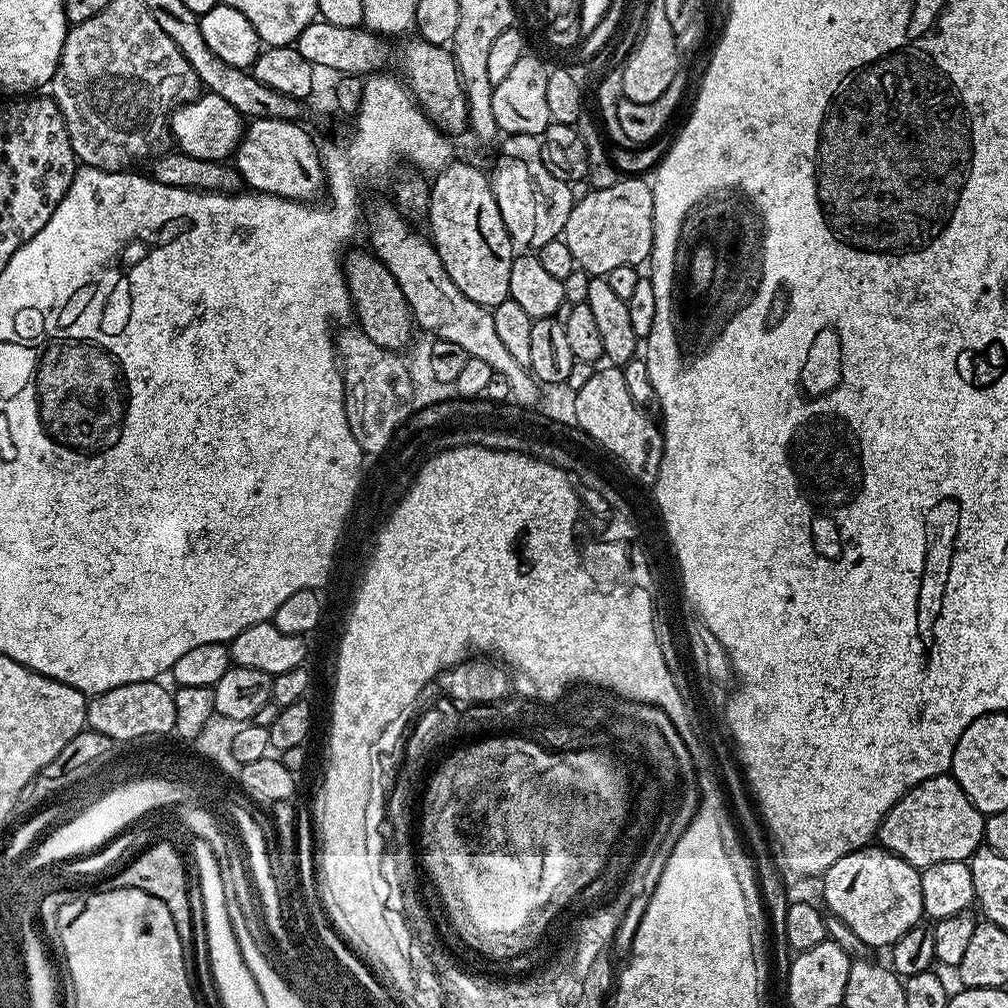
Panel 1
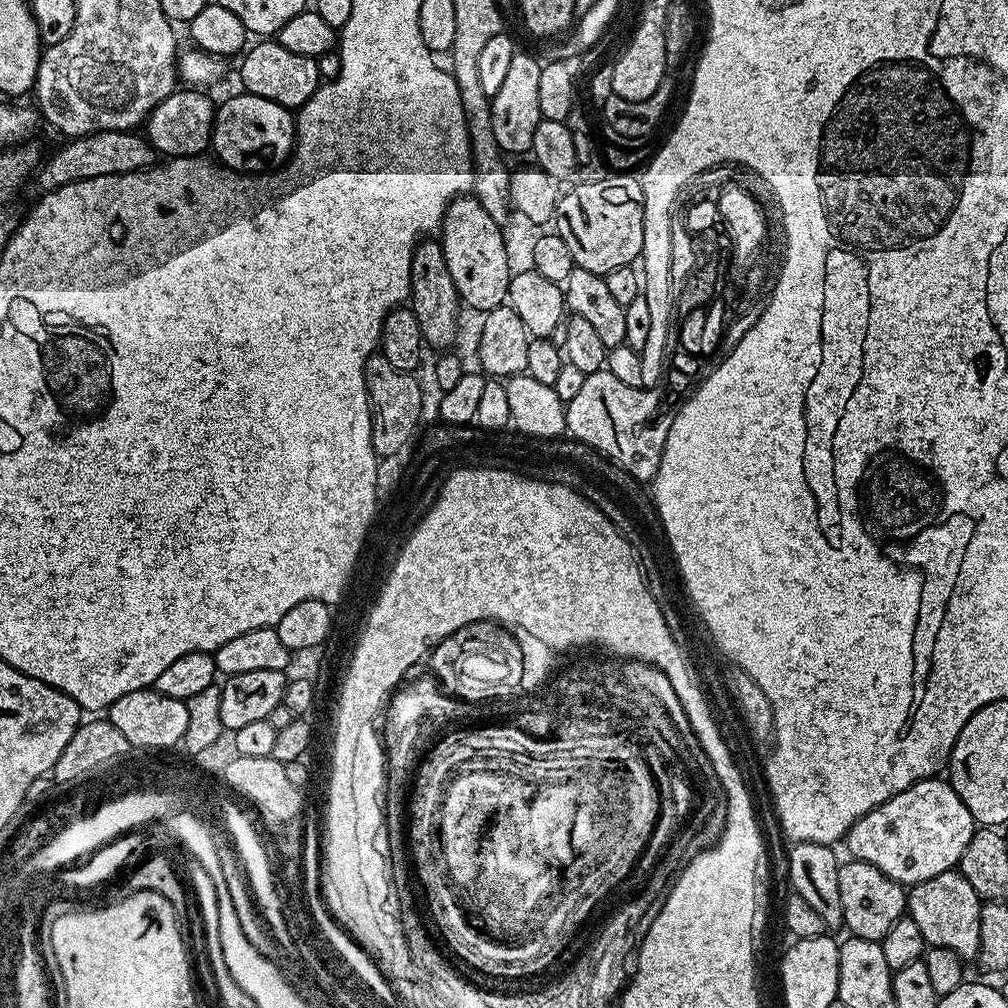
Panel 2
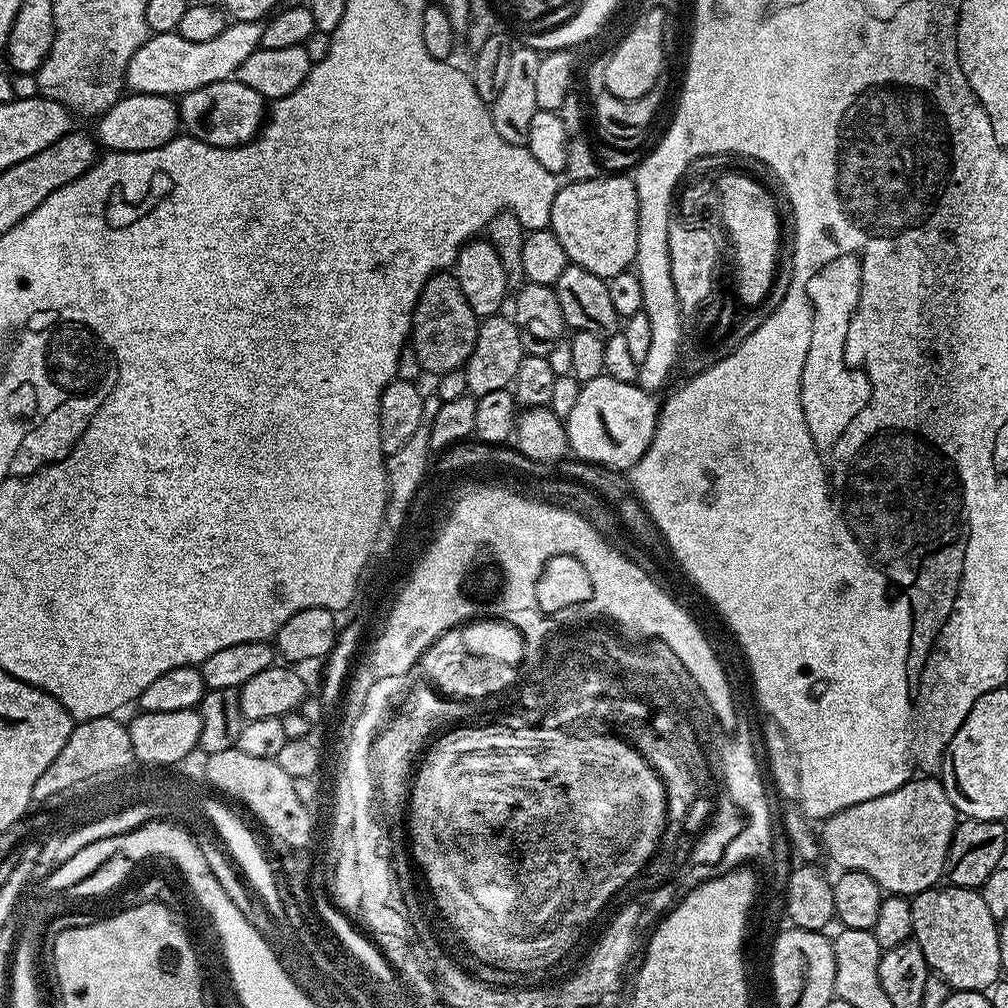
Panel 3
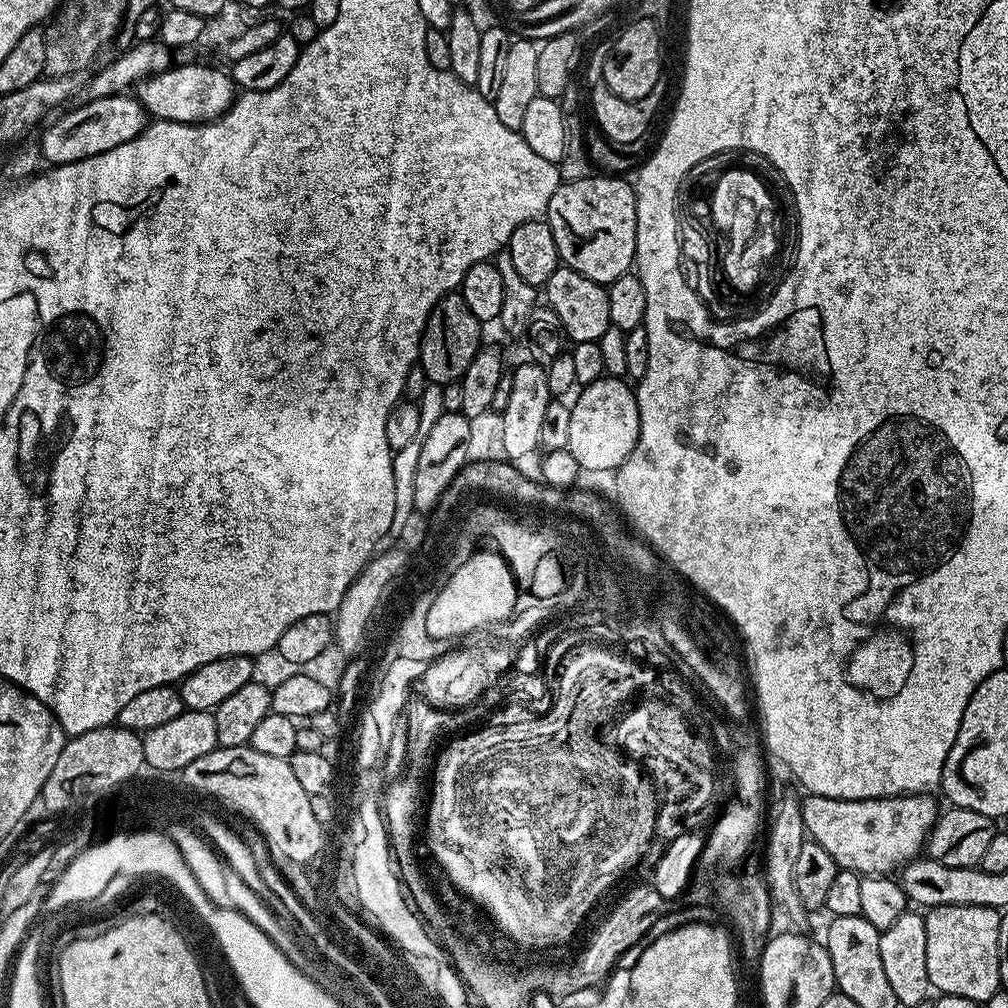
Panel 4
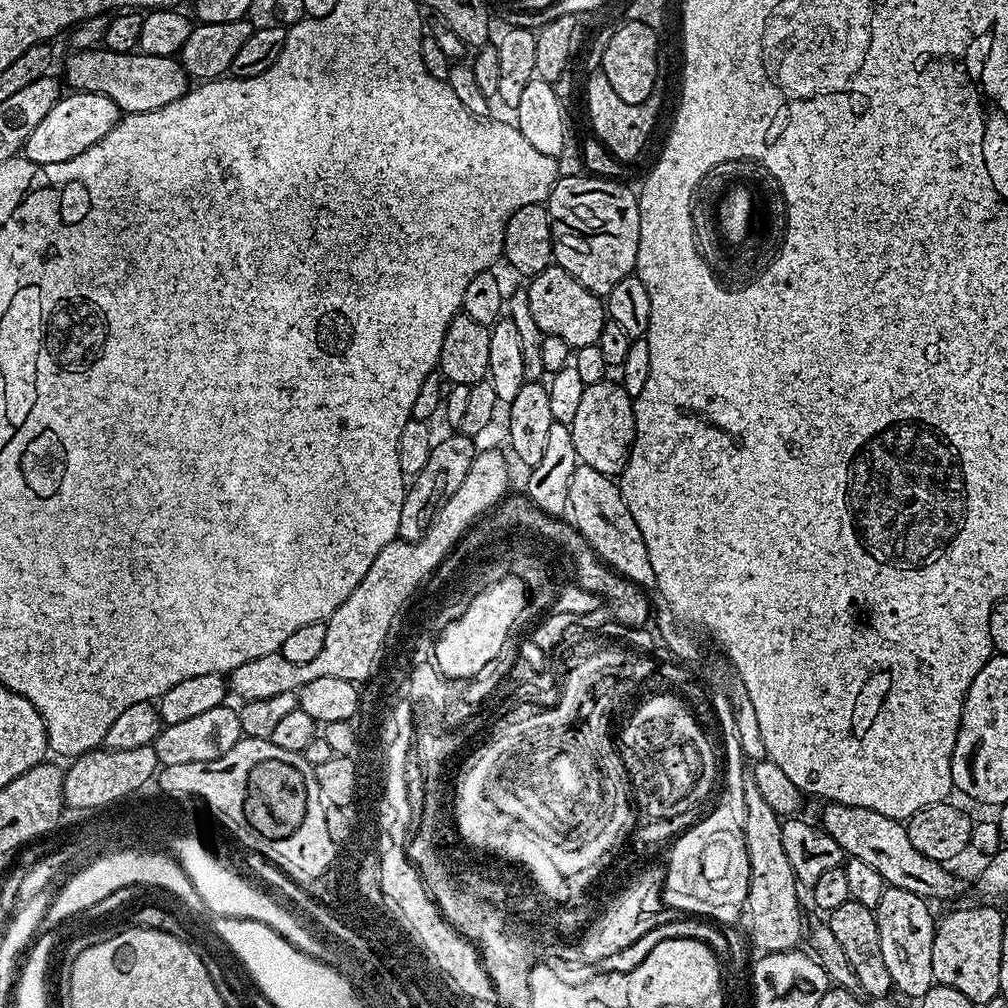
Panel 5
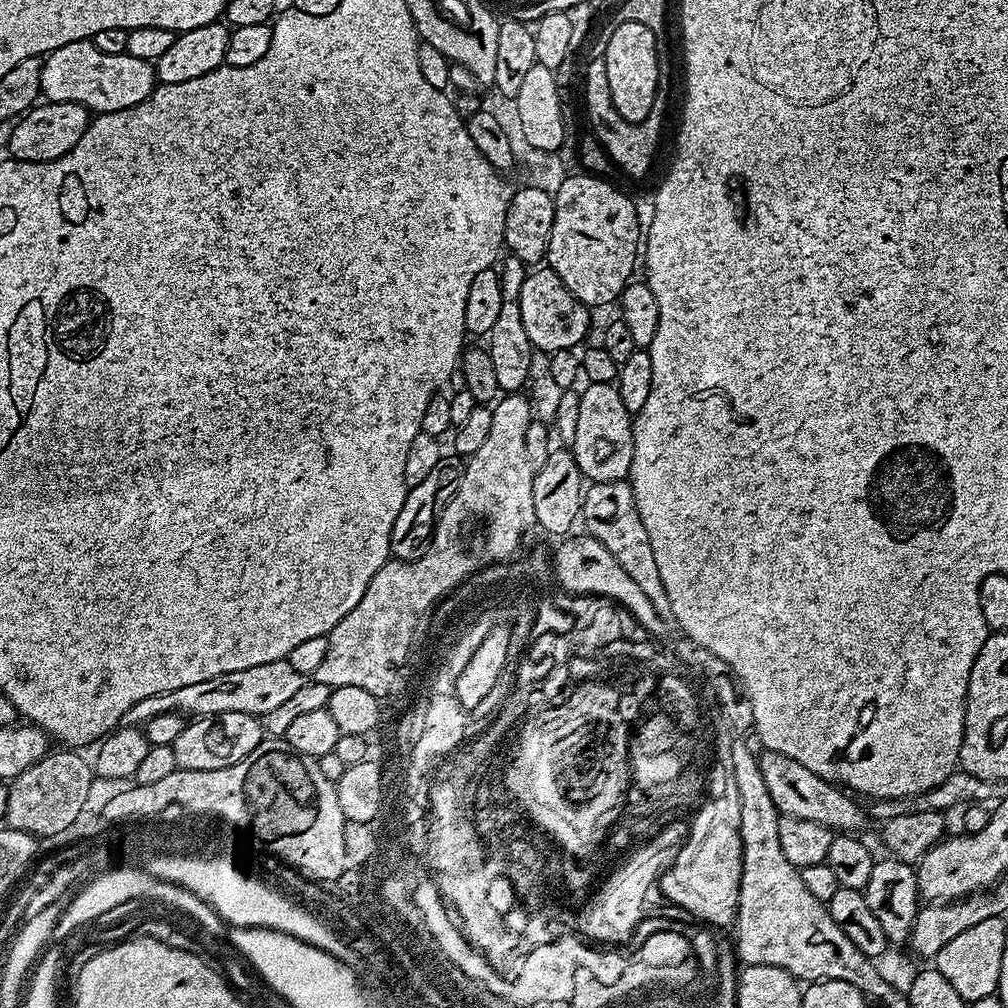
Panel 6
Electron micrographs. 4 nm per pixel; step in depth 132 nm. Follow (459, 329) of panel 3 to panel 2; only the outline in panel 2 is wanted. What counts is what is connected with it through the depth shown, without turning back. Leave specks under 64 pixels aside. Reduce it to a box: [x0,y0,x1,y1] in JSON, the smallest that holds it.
[409,238,462,350]

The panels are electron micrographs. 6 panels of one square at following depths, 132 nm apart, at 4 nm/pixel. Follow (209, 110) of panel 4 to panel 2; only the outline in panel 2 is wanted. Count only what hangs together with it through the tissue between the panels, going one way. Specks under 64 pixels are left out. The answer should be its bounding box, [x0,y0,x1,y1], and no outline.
[211,90,296,174]

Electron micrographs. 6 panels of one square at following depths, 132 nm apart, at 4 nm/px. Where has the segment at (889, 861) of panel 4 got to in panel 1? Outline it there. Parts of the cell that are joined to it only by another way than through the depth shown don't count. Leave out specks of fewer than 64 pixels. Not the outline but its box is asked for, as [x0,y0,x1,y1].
[878,774,985,870]

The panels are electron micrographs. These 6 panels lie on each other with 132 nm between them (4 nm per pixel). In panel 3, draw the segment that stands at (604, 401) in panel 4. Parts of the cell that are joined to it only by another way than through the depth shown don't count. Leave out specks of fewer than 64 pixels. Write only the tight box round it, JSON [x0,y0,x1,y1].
[566,375,661,470]

